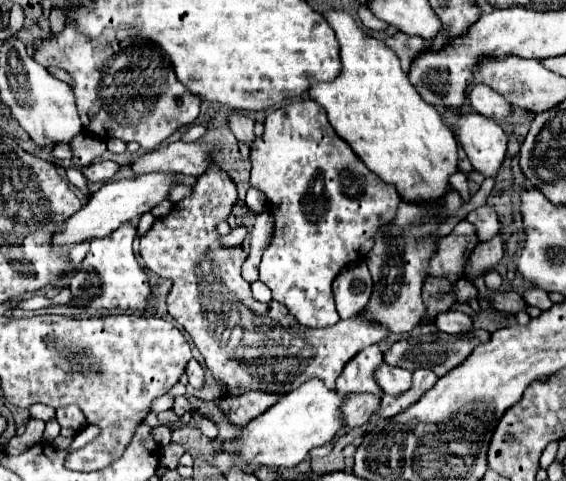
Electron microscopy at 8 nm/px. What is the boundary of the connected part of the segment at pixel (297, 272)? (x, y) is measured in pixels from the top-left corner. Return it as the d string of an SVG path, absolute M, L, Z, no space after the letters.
M295 99L267 115L263 135L251 145L251 163L251 185L267 195L269 211L275 219L273 241L259 265L259 281L273 291L273 299L283 303L301 325L313 329L335 325L339 313L331 293L333 279L345 265L367 257L377 229L397 213L397 205L401 203L399 193L363 165L351 147L333 131L325 109L311 99Z

